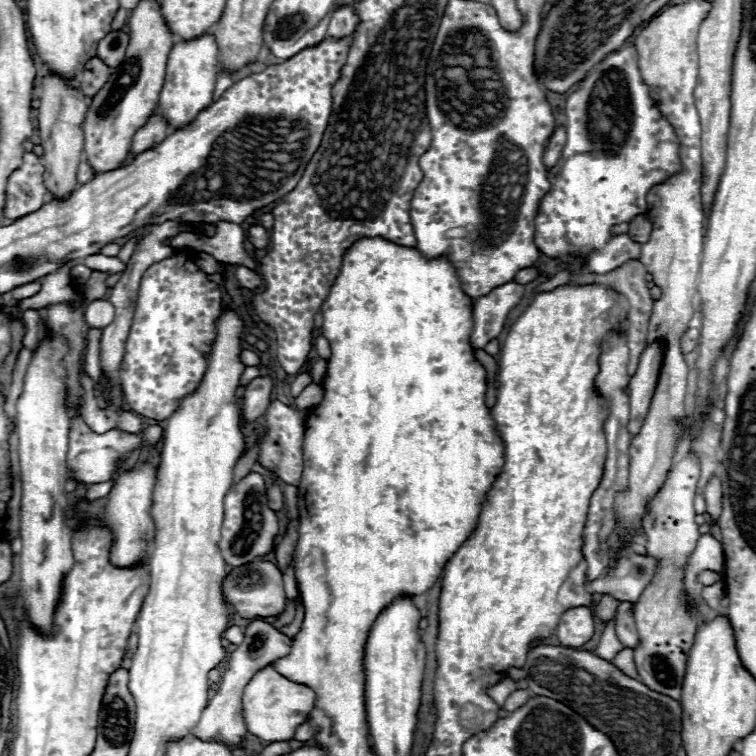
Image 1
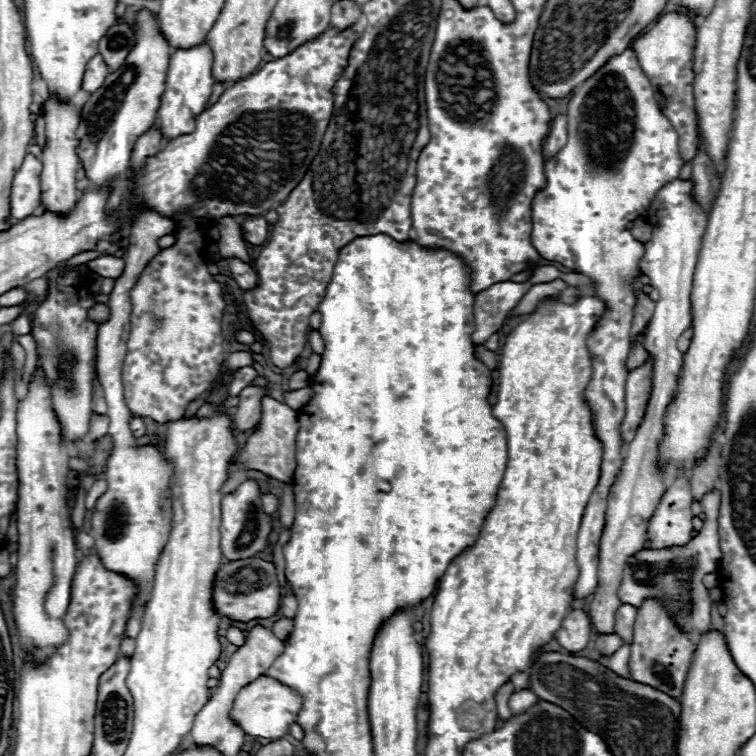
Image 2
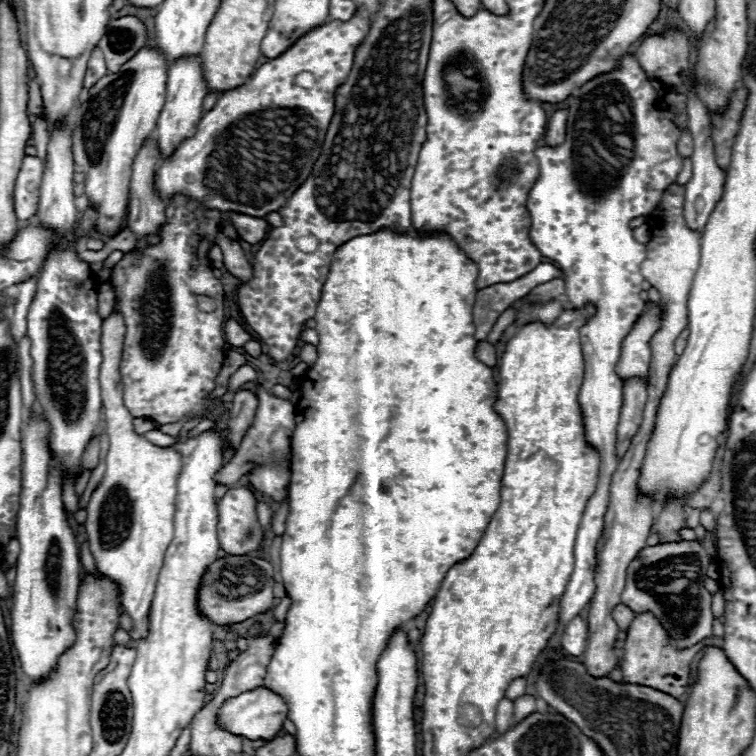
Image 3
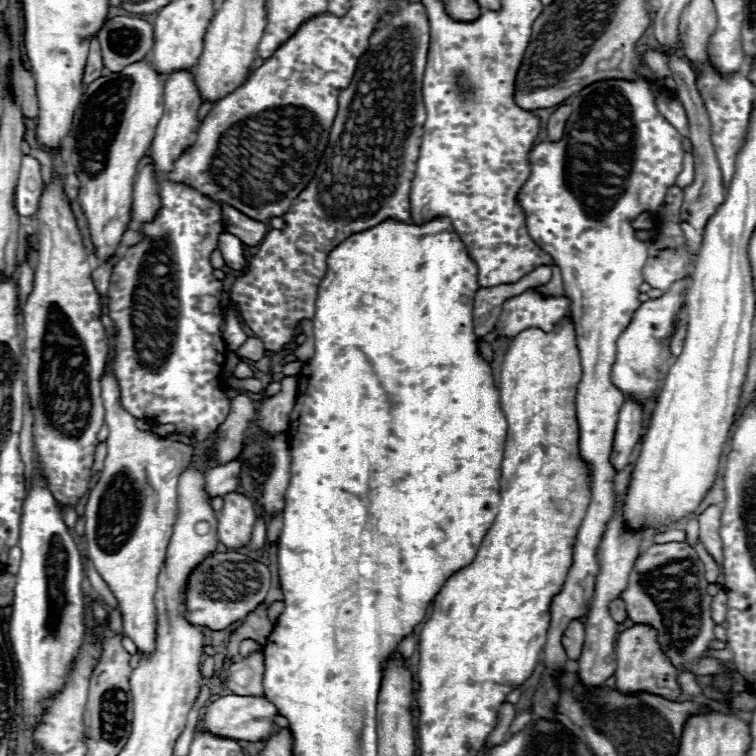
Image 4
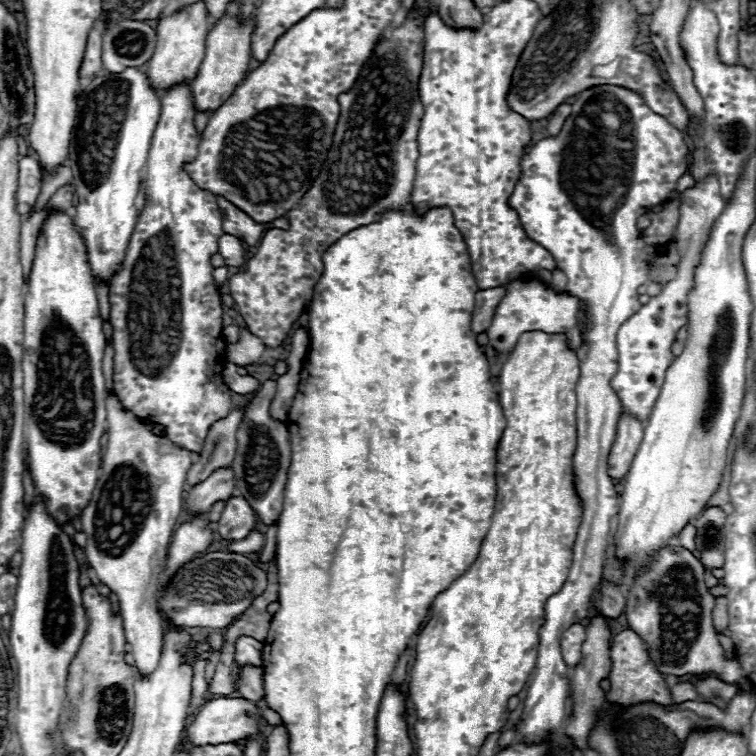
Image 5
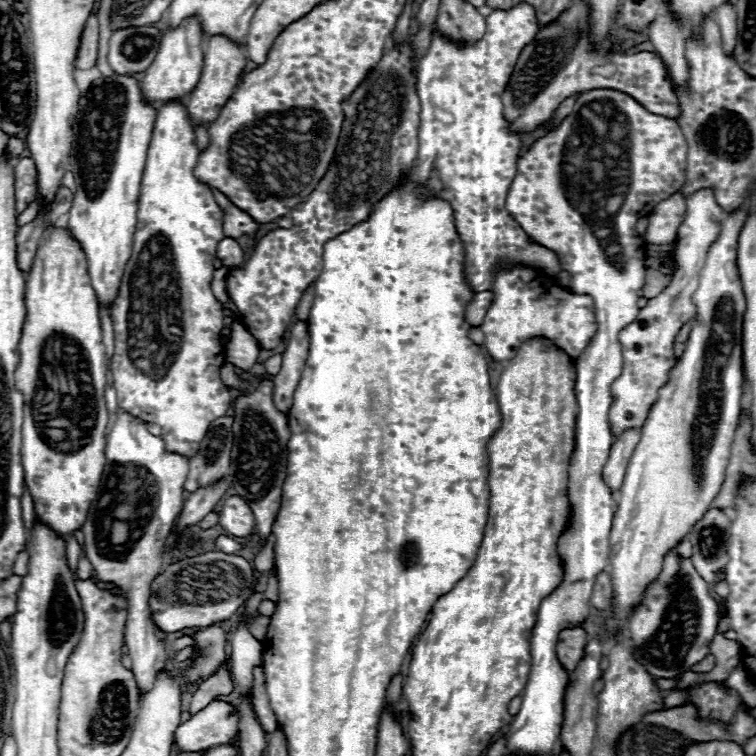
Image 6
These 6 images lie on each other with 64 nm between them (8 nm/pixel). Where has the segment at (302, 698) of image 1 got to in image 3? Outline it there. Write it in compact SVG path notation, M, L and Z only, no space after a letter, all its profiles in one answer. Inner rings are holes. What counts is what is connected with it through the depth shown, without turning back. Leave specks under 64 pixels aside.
M258 686L254 690L248 690L248 692L242 692L240 696L234 696L230 700L226 700L226 704L222 706L220 710L220 724L228 730L228 732L234 732L234 734L240 734L244 738L250 738L250 740L272 740L280 734L282 726L284 726L284 720L288 718L288 706L284 702L282 696L278 696L276 692L268 690L266 686Z

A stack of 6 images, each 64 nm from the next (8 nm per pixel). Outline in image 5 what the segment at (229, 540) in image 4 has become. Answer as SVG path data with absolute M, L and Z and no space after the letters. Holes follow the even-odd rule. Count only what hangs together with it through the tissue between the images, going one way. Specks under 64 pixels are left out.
M228 498L226 508L218 520L218 534L226 542L234 540L244 540L252 528L256 526L256 512L250 508L248 500L244 498Z

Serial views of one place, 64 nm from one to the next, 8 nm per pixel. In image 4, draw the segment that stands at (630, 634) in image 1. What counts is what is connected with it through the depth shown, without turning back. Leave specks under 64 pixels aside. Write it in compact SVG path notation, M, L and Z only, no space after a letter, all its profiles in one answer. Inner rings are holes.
M618 598L618 600L614 600L612 604L610 604L610 616L618 622L618 624L624 624L626 620L628 620L628 612L626 612L626 606L624 606L624 602Z

